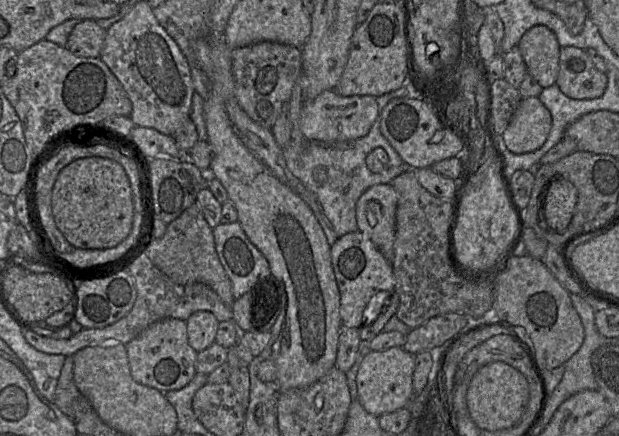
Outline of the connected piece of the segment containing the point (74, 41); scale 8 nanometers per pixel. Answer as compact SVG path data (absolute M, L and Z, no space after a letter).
M81 20L71 31L65 47L78 57L100 57L105 35L106 30L96 20Z

